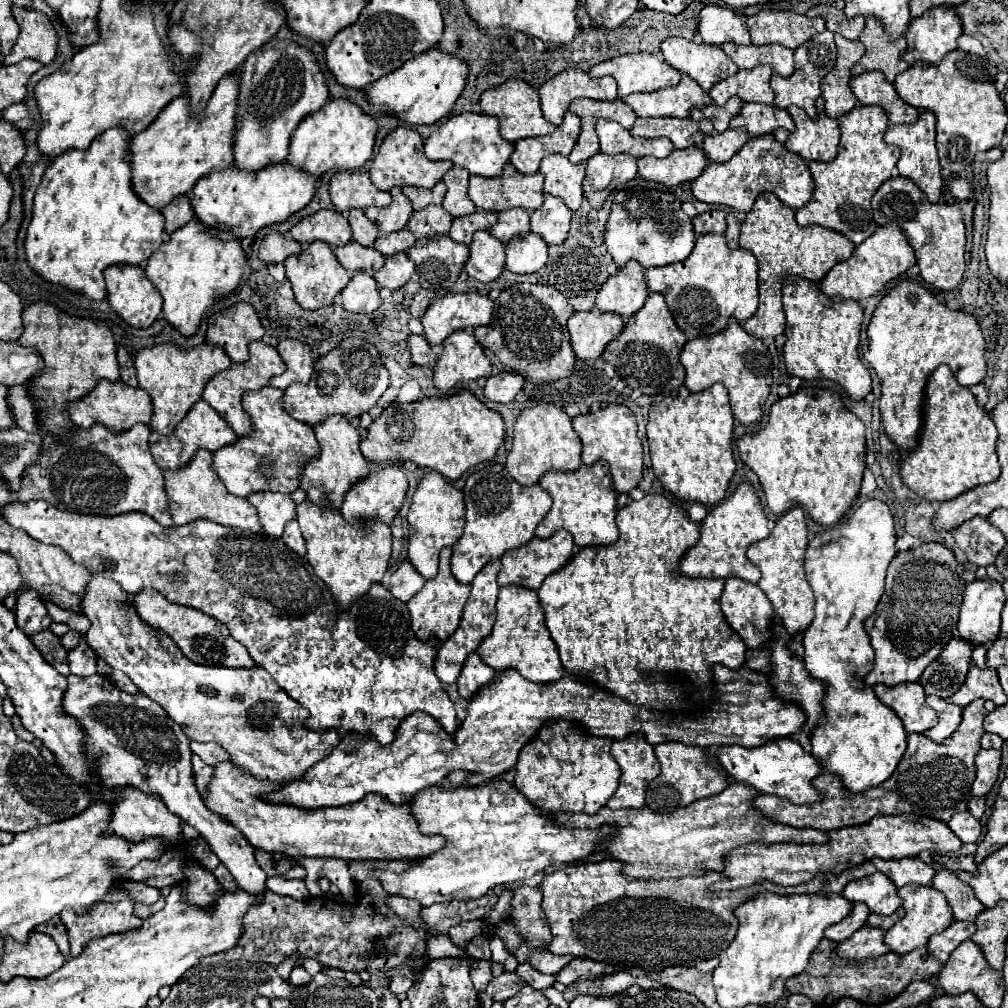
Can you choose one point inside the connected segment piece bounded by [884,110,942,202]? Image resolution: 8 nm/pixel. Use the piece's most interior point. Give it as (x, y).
(919, 161)

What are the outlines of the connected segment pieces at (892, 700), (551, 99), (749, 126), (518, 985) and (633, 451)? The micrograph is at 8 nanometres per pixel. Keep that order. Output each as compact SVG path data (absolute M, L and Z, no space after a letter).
M918 682L912 684L898 684L898 686L884 686L876 684L874 694L882 704L892 708L898 718L902 720L906 732L926 732L936 726L938 716L926 704L924 688Z
M568 68L552 76L538 88L544 118L552 124L562 124L562 116L574 98L616 100L618 86L614 78L592 78L584 70Z
M746 102L740 108L740 114L736 114L730 122L732 128L746 128L750 136L770 134L776 128L786 128L788 132L794 130L794 120L784 108L776 106L764 106L764 104L752 104Z
M503 972L499 976L494 976L488 986L486 986L486 992L492 1000L508 1000L510 996L517 994L527 984L524 980L514 972Z
M610 404L598 412L580 414L574 420L574 430L582 440L582 462L594 464L596 460L606 460L610 464L612 484L616 492L630 492L642 478L642 442L636 436L636 418L634 414L620 404Z

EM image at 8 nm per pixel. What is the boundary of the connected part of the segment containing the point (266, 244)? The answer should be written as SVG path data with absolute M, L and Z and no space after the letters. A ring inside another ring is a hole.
M270 230L262 244L260 244L260 260L266 264L278 264L284 262L288 256L298 256L302 252L302 246L292 242L292 238L280 234L278 230Z

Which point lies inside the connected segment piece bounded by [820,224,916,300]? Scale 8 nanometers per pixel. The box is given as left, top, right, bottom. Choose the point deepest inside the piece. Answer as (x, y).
(885, 255)

